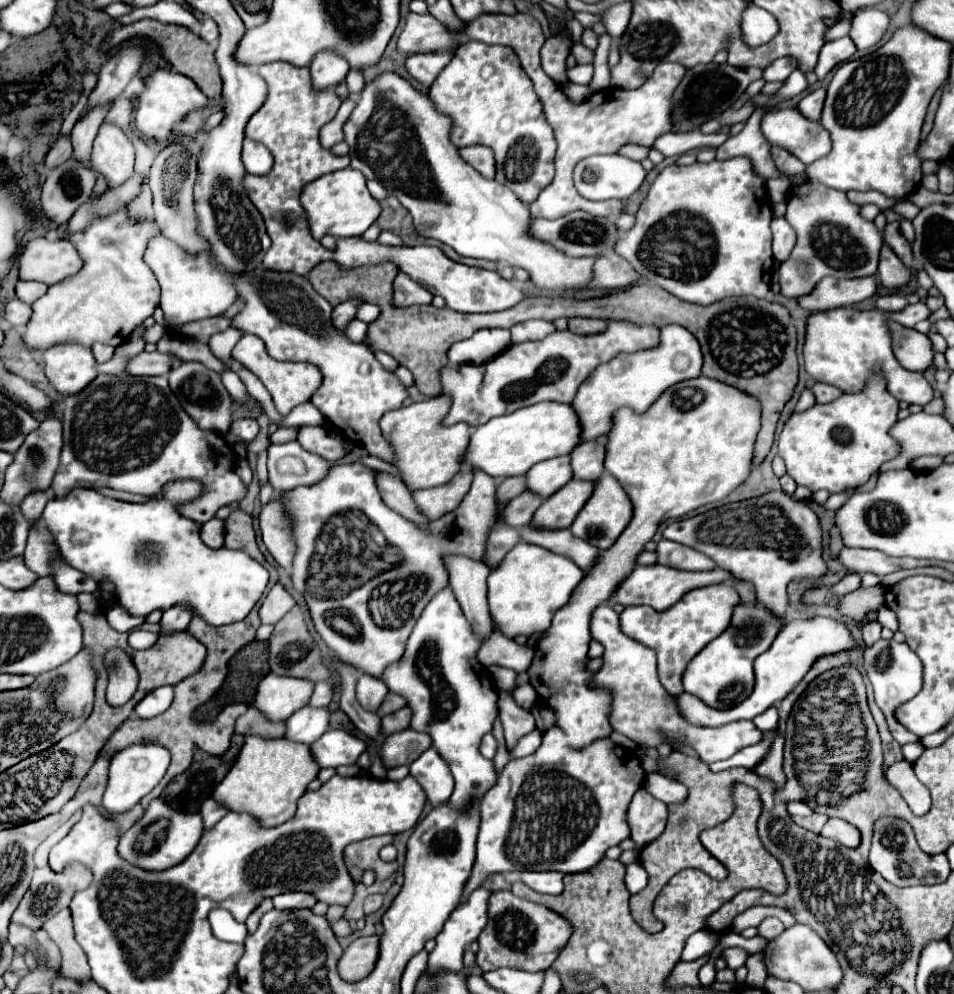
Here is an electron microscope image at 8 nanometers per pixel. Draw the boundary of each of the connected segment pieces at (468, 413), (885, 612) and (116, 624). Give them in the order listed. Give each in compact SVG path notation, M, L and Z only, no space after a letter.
M609 320L605 332L595 336L579 336L569 330L553 332L537 342L513 344L509 350L493 358L487 364L465 364L465 366L443 366L441 368L441 394L451 398L449 414L441 424L465 422L469 426L479 426L495 416L511 414L519 408L537 402L571 402L583 380L601 364L613 360L613 356L623 352L637 352L651 348L659 342L659 328L655 326L635 326L629 322Z
M881 606L881 610L877 612L877 620L879 620L881 626L897 632L897 618L895 618L895 614L887 606Z
M119 604L109 608L105 613L105 618L107 618L109 626L117 632L131 632L133 628L137 628L145 620L145 618L129 616L129 613Z

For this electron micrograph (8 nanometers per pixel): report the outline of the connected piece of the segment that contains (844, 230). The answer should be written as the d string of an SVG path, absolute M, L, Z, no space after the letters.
M791 178L791 184L793 188L791 198L787 200L787 222L797 232L797 244L791 252L791 258L779 268L781 294L787 298L805 296L825 276L865 278L877 274L883 234L873 222L867 222L859 216L859 206L851 204L845 192L827 188L813 180L795 184Z

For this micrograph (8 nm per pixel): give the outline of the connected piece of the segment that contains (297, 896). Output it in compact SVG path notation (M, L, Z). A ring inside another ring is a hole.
M289 892L289 894L279 894L273 898L273 906L277 910L301 910L301 908L313 908L315 906L315 896L305 894L305 892Z

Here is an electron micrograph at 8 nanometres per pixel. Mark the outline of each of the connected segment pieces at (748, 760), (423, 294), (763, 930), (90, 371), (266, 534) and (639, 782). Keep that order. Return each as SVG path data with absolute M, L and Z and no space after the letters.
M775 728L769 730L769 732L765 732L765 736L763 736L763 740L761 740L759 744L749 746L749 748L743 748L743 750L739 750L737 754L733 754L729 760L715 762L715 764L711 764L709 768L711 768L713 772L721 772L721 770L733 768L733 766L745 766L747 770L753 770L753 768L767 756L767 752L769 752L769 748L771 748L771 744L773 744L775 732L777 732Z
M399 270L399 276L395 278L395 306L411 306L411 304L431 304L433 296L427 288L423 288L419 282L413 282L407 274Z
M769 916L769 918L765 918L765 922L761 922L757 926L757 930L759 930L759 936L763 936L765 940L771 940L771 938L779 936L785 930L785 926L783 926L783 922L779 918Z
M79 344L53 346L43 352L49 384L61 394L79 394L97 376L97 362L91 348Z
M271 500L267 506L263 506L261 516L259 516L259 528L261 528L263 542L279 566L291 568L295 544L285 526L287 522L283 518L283 506L279 500L277 502Z
M559 726L545 730L537 752L525 758L509 760L495 786L479 802L481 822L477 834L477 860L463 898L467 898L467 894L479 888L481 882L495 872L555 870L563 874L575 874L591 870L595 862L605 858L605 852L611 846L617 846L621 840L629 838L625 814L633 794L643 786L643 780L645 772L639 766L639 758L629 748L613 744L609 738L601 738L577 750L567 744L565 732Z

